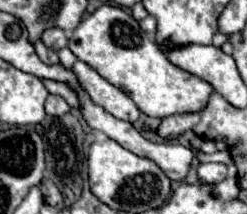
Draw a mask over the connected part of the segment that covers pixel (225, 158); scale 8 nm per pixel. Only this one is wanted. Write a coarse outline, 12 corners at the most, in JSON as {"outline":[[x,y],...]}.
{"outline":[[197,152],[199,162],[231,164],[229,152],[203,154]]}

